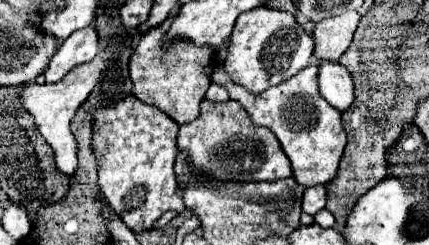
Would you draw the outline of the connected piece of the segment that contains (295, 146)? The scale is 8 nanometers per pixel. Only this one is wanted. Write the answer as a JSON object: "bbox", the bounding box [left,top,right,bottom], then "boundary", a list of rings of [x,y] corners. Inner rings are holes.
{"bbox":[212,63,346,187],"boundary":[[[316,63],[298,71],[294,77],[290,77],[282,85],[276,85],[274,89],[266,89],[266,93],[262,95],[246,93],[246,89],[232,83],[226,71],[222,69],[222,65],[216,65],[212,81],[218,85],[224,85],[232,99],[246,105],[246,111],[254,125],[268,127],[276,135],[276,139],[280,141],[284,153],[288,155],[292,163],[294,179],[302,187],[324,185],[334,179],[334,173],[338,171],[338,163],[346,145],[346,133],[340,123],[342,113],[330,107],[328,101],[318,93],[318,65]]]}

